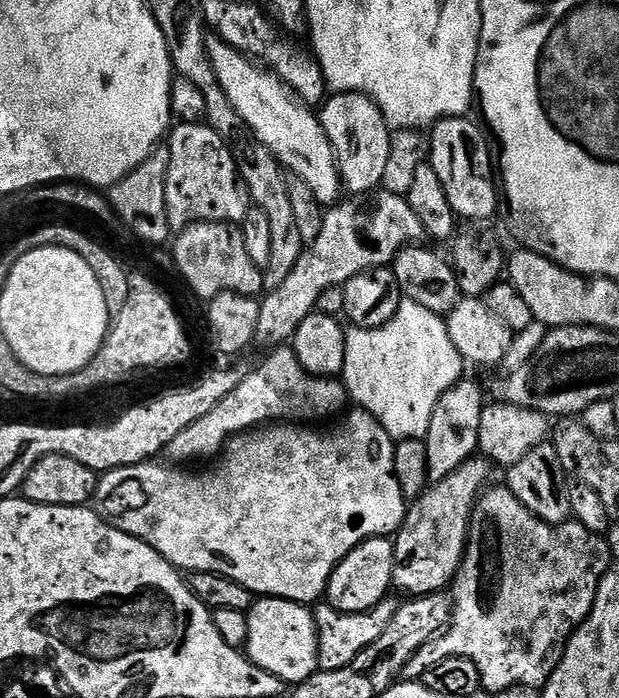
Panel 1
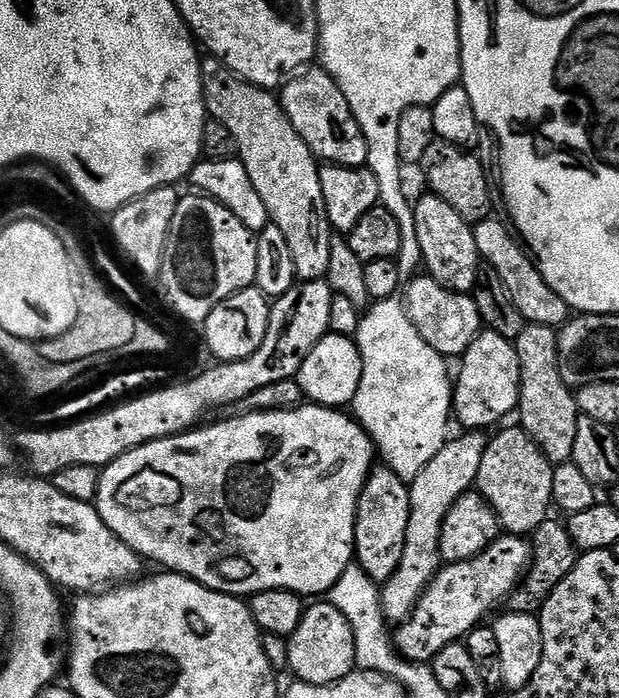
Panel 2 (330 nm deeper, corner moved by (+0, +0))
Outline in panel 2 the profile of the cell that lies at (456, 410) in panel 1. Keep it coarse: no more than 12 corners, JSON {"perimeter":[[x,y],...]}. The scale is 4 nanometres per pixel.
{"perimeter":[[481,331],[459,361],[454,420],[488,430],[518,408],[509,337]]}

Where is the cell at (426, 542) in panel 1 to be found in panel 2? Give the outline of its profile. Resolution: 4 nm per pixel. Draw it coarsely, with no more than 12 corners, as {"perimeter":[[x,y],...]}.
{"perimeter":[[513,426],[485,443],[474,488],[505,533],[549,519],[553,465]]}

